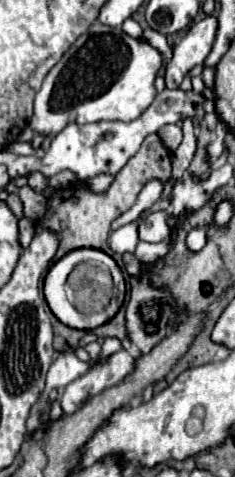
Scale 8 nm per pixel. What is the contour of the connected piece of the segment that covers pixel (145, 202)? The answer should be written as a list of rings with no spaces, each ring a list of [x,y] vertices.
[[[148,181],[148,183],[144,185],[144,189],[140,191],[138,201],[134,203],[134,207],[132,207],[130,211],[126,211],[124,215],[120,215],[120,217],[118,217],[118,221],[114,221],[114,223],[112,223],[112,231],[114,231],[114,229],[118,229],[120,225],[126,225],[126,223],[130,223],[130,221],[140,219],[140,215],[142,215],[144,211],[148,211],[148,209],[154,205],[154,201],[158,201],[158,199],[160,199],[162,189],[164,189],[164,185],[162,185],[162,183],[158,183],[158,181]]]

